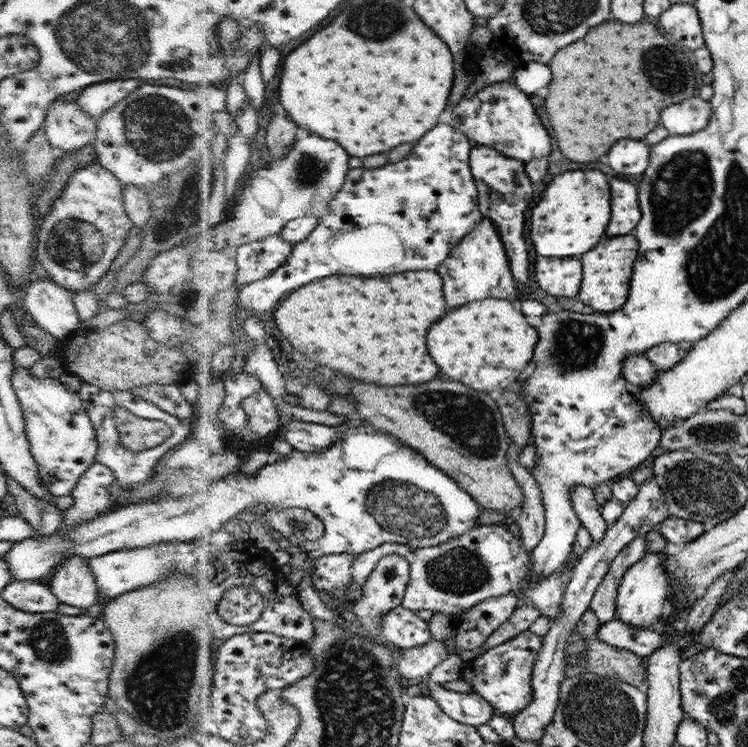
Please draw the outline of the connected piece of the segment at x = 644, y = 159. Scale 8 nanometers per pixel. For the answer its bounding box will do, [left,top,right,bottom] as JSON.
[604,140,650,174]

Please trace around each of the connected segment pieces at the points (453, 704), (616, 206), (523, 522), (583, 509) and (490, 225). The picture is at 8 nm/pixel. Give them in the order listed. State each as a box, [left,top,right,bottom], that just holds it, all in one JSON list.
[[431,684,495,727],[608,180,642,236],[508,443,546,552],[571,485,608,544],[439,216,518,306]]

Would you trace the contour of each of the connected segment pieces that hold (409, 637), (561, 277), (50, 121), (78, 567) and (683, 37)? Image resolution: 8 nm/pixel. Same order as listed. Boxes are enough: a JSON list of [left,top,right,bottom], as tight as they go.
[[381,605,433,651],[536,256,582,296],[43,98,96,154],[49,556,99,609],[658,3,705,52]]

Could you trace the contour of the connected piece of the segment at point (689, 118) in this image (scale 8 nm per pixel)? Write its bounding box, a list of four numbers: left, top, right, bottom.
[664,98,714,135]

